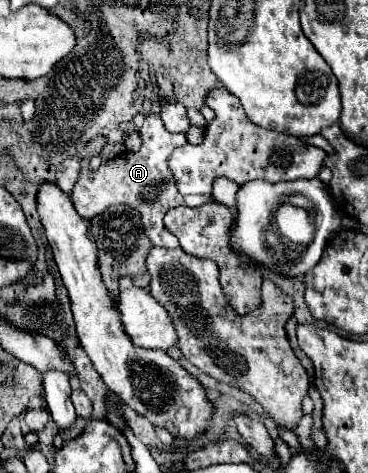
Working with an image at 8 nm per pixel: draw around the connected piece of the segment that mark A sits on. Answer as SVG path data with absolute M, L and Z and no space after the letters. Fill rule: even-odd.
M151 114L145 118L145 122L141 126L141 138L143 138L143 144L141 144L139 152L125 152L123 156L117 156L117 158L101 164L97 170L91 170L89 158L83 158L81 174L73 186L71 200L75 204L75 210L87 220L105 212L109 206L125 204L141 214L143 230L149 236L153 246L173 250L173 248L179 248L179 242L163 226L165 212L175 206L203 206L205 202L211 202L213 196L203 196L203 194L183 196L177 190L177 186L173 186L173 174L169 174L167 160L175 148L189 144L185 134L173 134L173 132L165 130L161 118L157 114Z

